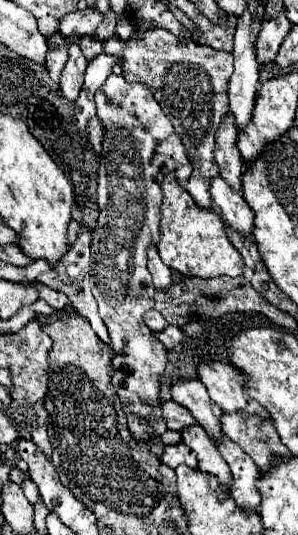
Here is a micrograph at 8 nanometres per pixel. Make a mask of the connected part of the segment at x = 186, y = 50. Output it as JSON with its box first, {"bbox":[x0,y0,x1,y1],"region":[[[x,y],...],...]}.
{"bbox":[103,30,233,208],"region":[[[149,30],[139,38],[133,34],[127,42],[113,36],[107,38],[103,46],[107,54],[121,56],[121,66],[125,70],[123,76],[129,82],[141,82],[151,88],[155,100],[161,104],[189,154],[193,174],[187,180],[185,190],[201,208],[213,208],[209,198],[209,178],[219,174],[219,166],[213,156],[215,132],[221,118],[229,112],[227,84],[233,72],[233,56],[209,50],[209,46],[193,46],[193,42],[181,44],[167,30]]]}

